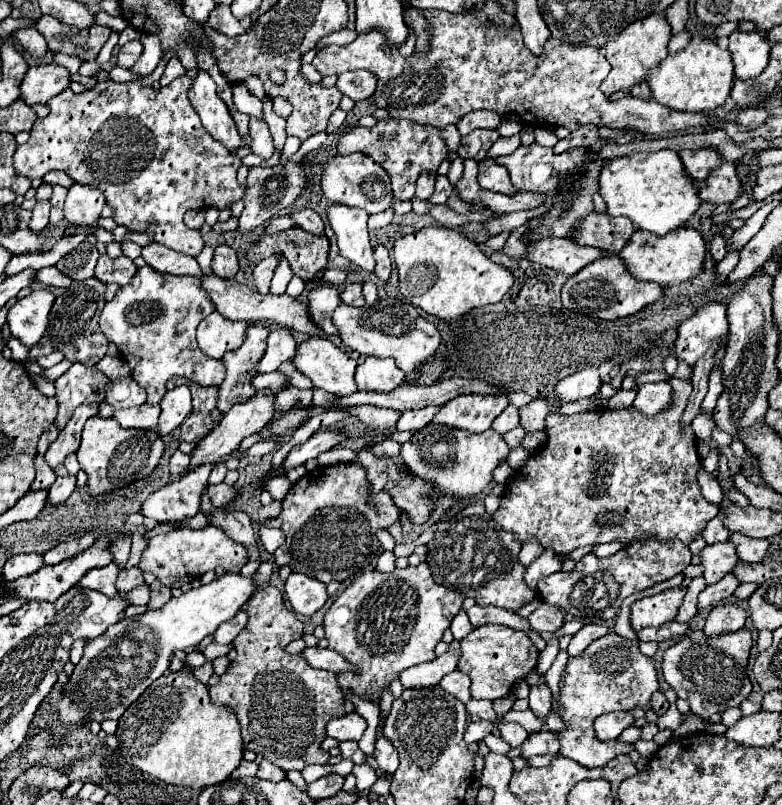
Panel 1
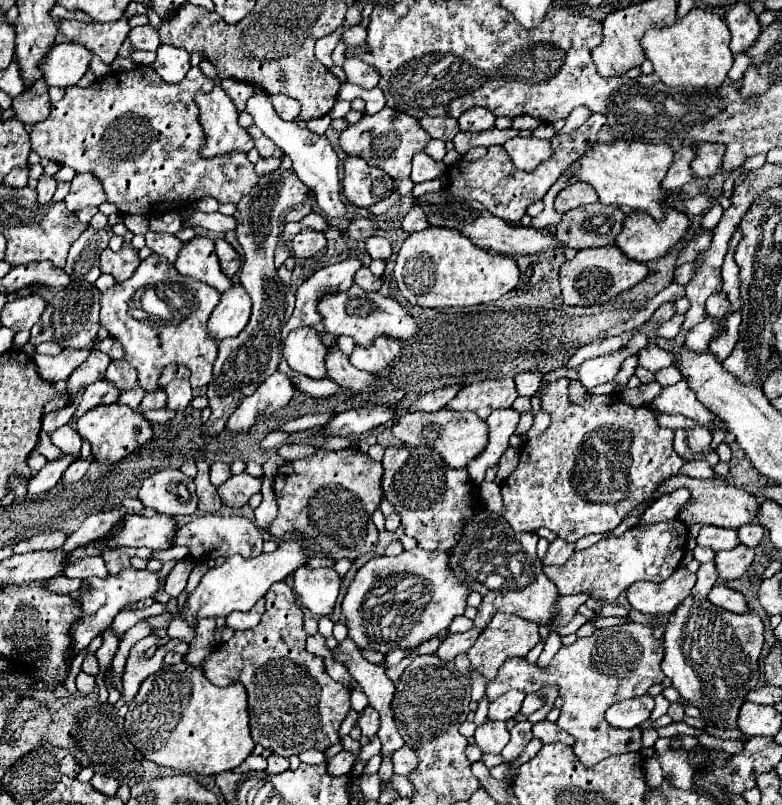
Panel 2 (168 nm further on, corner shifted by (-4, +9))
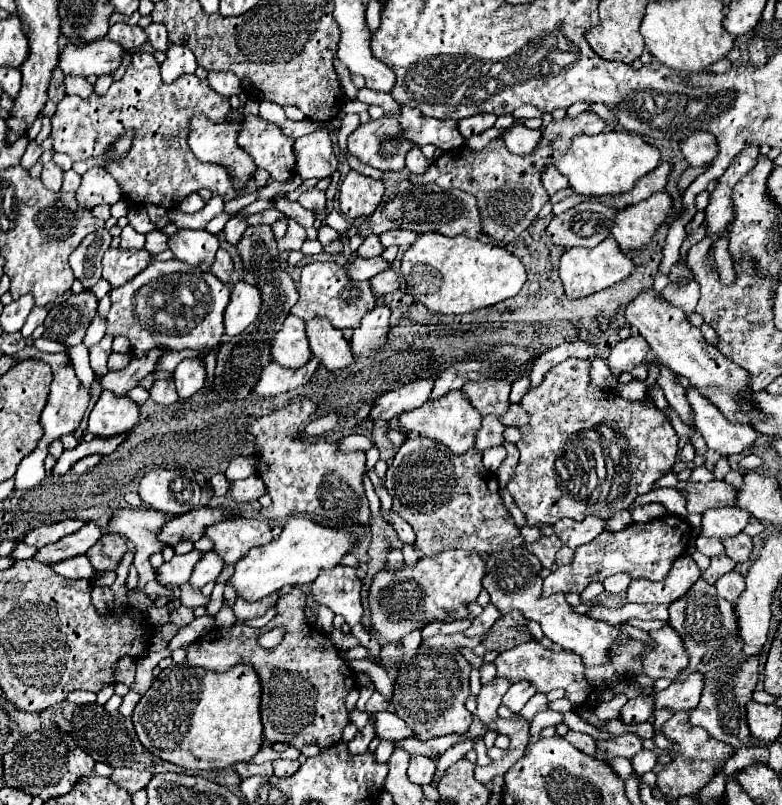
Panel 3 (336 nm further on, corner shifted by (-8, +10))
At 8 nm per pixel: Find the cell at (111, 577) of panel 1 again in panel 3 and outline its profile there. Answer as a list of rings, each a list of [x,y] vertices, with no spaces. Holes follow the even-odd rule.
[[[79,555],[79,557],[67,559],[63,563],[51,565],[51,569],[55,569],[57,573],[61,573],[67,579],[91,579],[95,575],[95,569],[89,563],[87,555]]]

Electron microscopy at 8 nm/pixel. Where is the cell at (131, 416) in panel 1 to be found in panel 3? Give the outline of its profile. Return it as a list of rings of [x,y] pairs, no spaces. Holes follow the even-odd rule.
[[[157,379],[153,383],[153,387],[149,389],[149,393],[151,393],[151,399],[161,407],[171,407],[179,399],[177,391],[175,391],[175,383],[165,381],[165,379]]]

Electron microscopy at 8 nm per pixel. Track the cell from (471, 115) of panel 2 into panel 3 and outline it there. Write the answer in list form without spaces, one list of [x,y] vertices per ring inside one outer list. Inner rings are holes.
[[[477,113],[477,115],[471,115],[471,117],[461,119],[457,127],[459,127],[461,135],[463,135],[465,139],[469,139],[469,137],[473,137],[473,135],[479,135],[479,133],[491,129],[495,121],[497,121],[495,115],[489,115],[489,113]]]

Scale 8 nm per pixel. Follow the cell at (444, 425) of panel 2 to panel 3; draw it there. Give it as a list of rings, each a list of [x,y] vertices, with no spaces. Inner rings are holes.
[[[451,391],[445,397],[441,397],[439,401],[427,401],[419,409],[403,413],[399,417],[399,427],[407,435],[429,437],[437,443],[447,445],[453,453],[461,455],[461,453],[469,451],[469,447],[475,445],[475,435],[481,427],[481,419],[483,419],[481,413],[465,399],[465,395],[461,391]]]

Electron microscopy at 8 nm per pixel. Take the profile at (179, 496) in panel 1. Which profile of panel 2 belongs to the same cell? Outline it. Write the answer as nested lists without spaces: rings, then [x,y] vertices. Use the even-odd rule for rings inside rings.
[[[161,470],[143,480],[139,500],[159,514],[193,514],[197,510],[195,482],[181,470]]]

